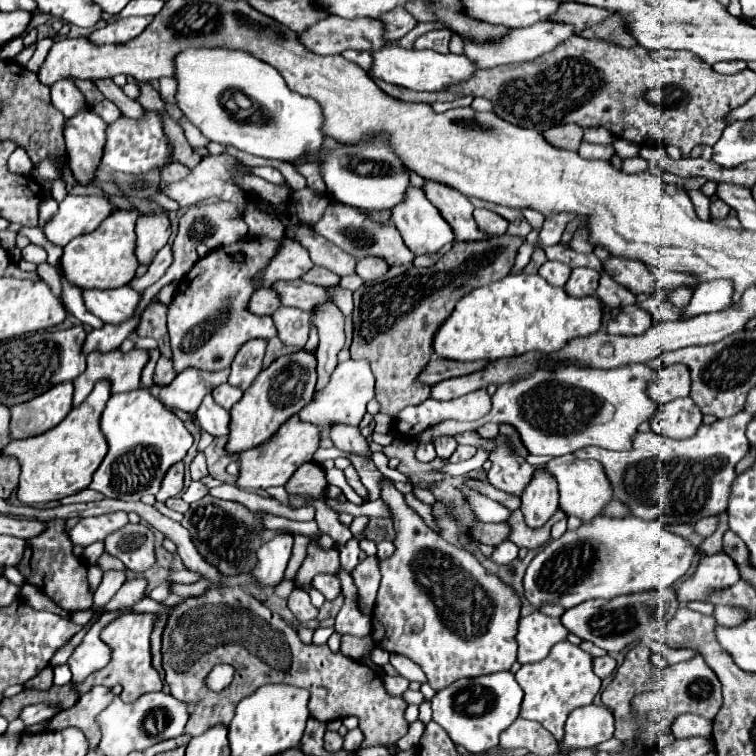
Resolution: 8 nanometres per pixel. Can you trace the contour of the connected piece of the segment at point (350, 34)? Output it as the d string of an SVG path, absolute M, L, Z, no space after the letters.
M334 15L298 33L298 41L318 55L334 55L346 49L374 51L386 45L382 41L382 25L376 19L342 19Z

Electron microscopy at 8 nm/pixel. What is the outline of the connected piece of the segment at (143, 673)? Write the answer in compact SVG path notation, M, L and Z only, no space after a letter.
M128 613L120 619L116 619L114 623L110 623L100 635L100 639L112 651L110 663L104 669L98 669L92 675L88 675L84 683L76 683L76 693L84 695L86 691L90 691L96 685L104 685L104 687L122 685L120 699L126 703L132 703L144 693L160 691L164 683L162 683L160 675L150 665L150 633L152 633L154 619L156 619L156 615L152 615L152 613Z

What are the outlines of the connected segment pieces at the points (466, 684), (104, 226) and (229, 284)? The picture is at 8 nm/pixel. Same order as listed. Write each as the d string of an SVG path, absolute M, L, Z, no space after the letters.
M510 671L482 675L474 679L454 681L454 685L438 691L432 699L432 719L446 729L450 739L470 753L484 753L498 745L498 737L520 715L522 689Z
M114 209L94 233L76 237L64 247L62 255L62 271L66 279L80 289L116 289L128 285L138 269L138 259L134 255L136 249L136 233L134 223L138 219L136 209Z
M246 233L232 245L218 247L202 257L188 275L180 281L178 291L168 305L168 331L174 355L174 369L180 373L186 367L222 371L238 349L250 339L272 339L276 327L272 317L258 317L248 311L248 301L258 289L254 277L266 269L280 247L280 239Z

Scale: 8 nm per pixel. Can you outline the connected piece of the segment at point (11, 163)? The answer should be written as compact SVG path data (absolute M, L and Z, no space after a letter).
M17 147L8 159L8 170L11 173L29 175L33 163L24 149Z

